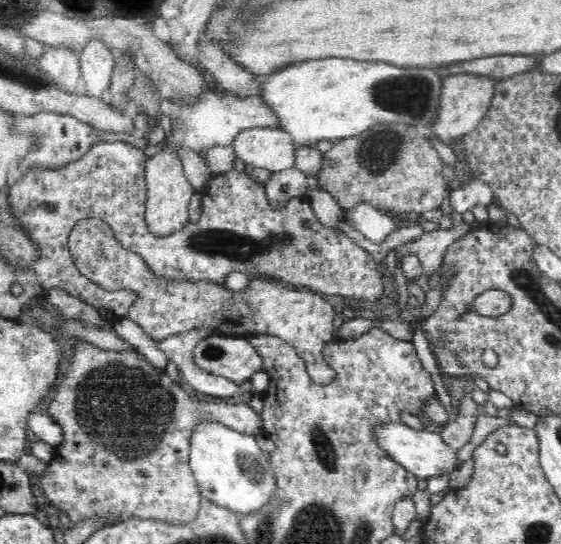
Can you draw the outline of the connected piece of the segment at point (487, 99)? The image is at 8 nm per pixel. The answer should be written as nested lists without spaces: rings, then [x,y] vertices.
[[[458,73],[444,78],[441,107],[438,119],[430,126],[429,131],[446,144],[469,133],[485,117],[491,107],[497,80],[486,74]]]

